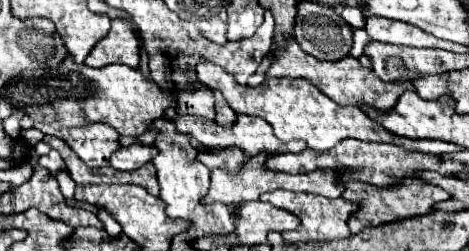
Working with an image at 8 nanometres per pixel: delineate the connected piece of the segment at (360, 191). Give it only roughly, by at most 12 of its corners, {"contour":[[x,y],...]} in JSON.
{"contour":[[418,179],[380,187],[350,181],[342,197],[362,207],[352,233],[426,215],[450,193]]}

